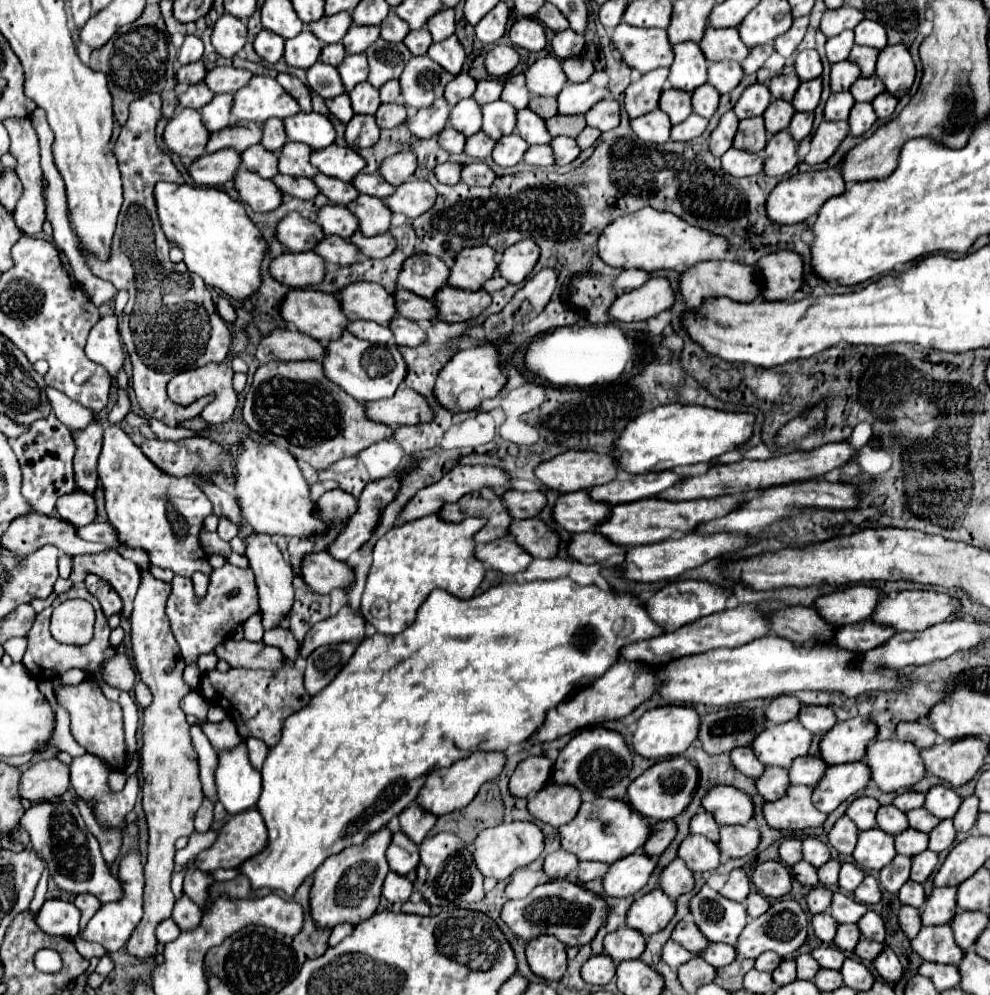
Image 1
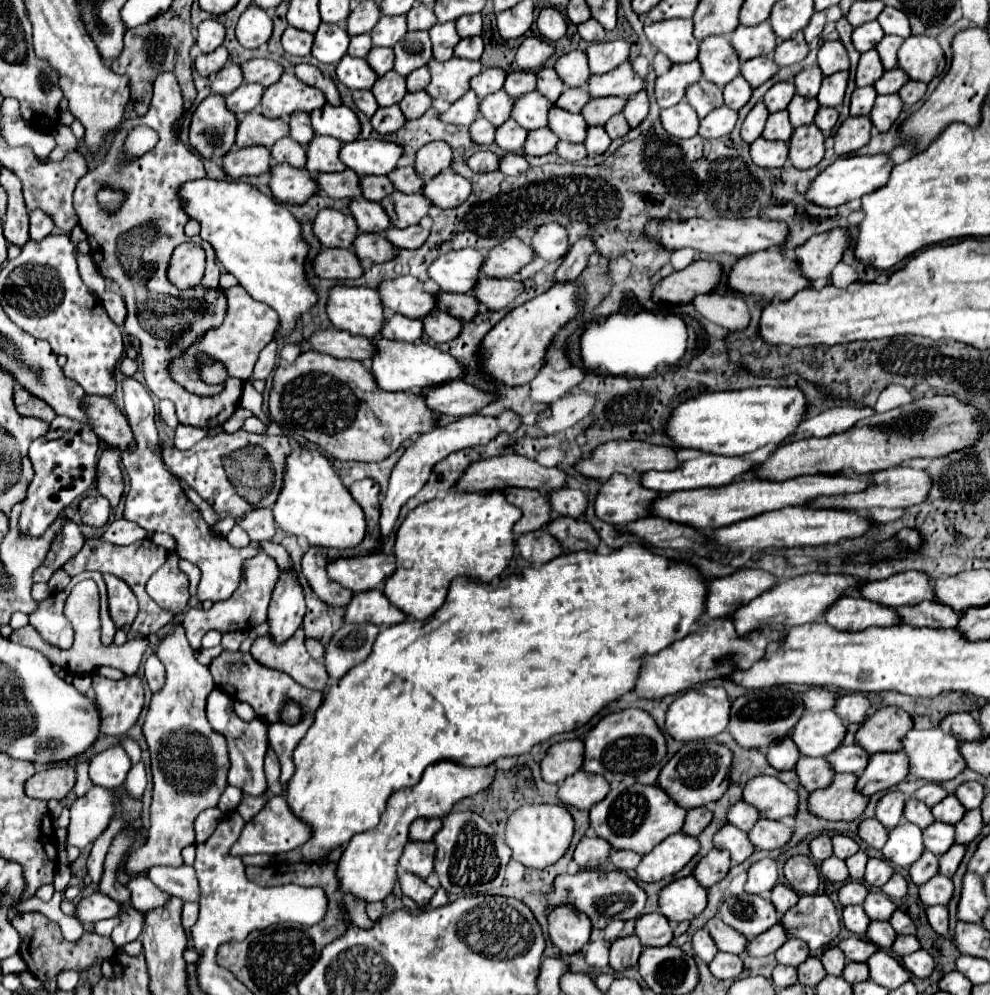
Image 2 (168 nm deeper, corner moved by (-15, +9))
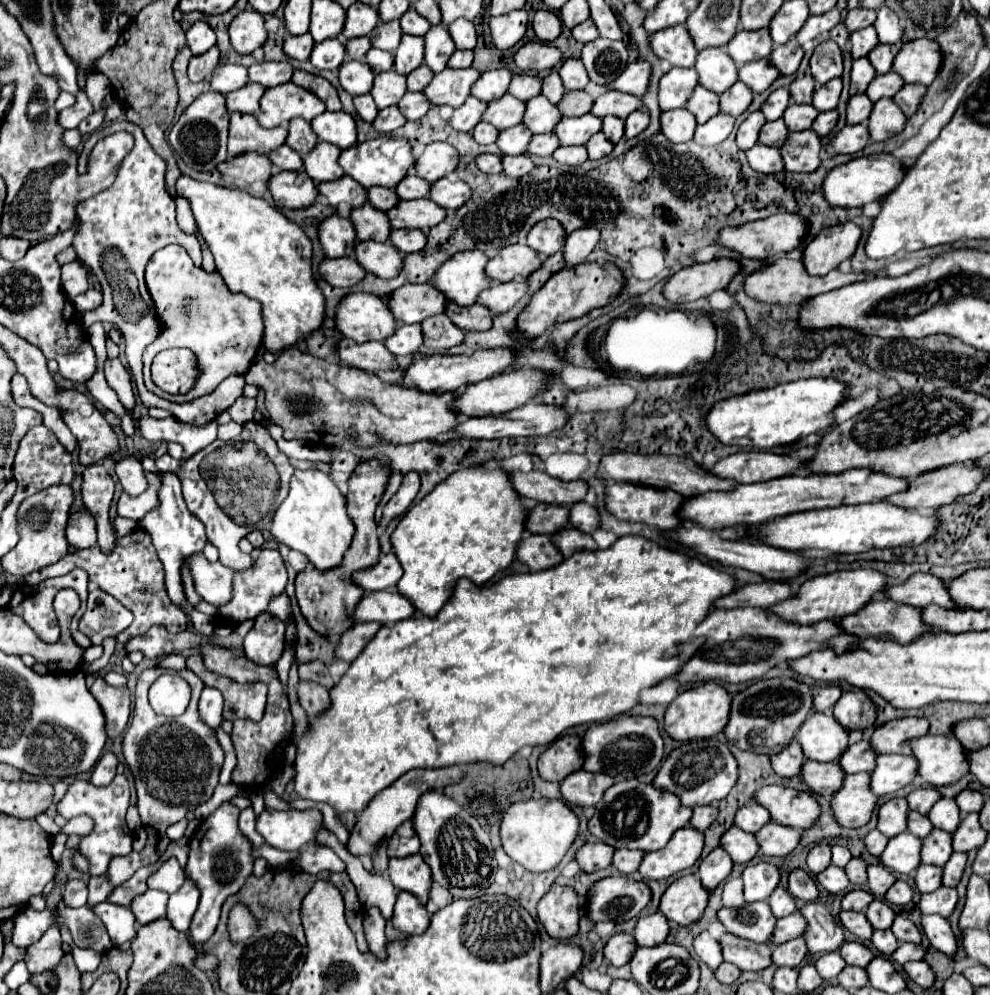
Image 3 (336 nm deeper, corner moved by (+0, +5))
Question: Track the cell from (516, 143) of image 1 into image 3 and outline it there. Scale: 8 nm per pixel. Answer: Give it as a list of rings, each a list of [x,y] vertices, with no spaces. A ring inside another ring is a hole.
[[[545,133],[545,135],[533,135],[527,153],[529,155],[553,155],[553,151],[559,147],[559,139],[555,133]]]

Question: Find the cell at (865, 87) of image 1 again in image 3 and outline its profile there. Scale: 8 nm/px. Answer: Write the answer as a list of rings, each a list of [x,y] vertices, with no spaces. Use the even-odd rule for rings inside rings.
[[[889,71],[889,75],[877,75],[869,89],[867,89],[867,97],[875,103],[883,97],[893,97],[901,87],[905,85],[905,81],[901,79],[901,75],[897,75],[895,71]]]

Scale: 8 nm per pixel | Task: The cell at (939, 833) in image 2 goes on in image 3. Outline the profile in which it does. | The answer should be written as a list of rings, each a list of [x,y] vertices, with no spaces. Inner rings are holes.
[[[933,829],[929,837],[923,839],[923,849],[921,849],[921,861],[929,865],[939,865],[943,867],[949,861],[949,855],[953,853],[951,847],[951,833]]]

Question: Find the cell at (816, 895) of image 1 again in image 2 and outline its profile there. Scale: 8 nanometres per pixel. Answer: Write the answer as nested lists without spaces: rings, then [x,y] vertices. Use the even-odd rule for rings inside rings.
[[[846,881],[840,887],[840,891],[838,891],[838,901],[844,907],[846,905],[860,905],[864,901],[866,893],[868,893],[868,889],[862,883],[858,883],[858,881]]]

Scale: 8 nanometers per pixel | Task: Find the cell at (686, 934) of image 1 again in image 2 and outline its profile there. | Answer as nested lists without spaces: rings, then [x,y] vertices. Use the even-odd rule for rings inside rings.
[[[712,917],[710,921],[706,921],[704,929],[708,933],[712,933],[712,939],[714,939],[714,943],[720,951],[728,951],[728,953],[734,953],[734,955],[744,953],[748,939],[744,935],[740,935],[738,931],[734,931],[732,927],[724,925],[718,917]]]

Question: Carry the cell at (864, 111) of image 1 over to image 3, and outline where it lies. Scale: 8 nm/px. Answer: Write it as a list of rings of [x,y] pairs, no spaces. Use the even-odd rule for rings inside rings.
[[[881,99],[875,103],[869,117],[869,133],[873,141],[887,141],[889,137],[905,129],[905,113],[893,103],[893,99]]]

